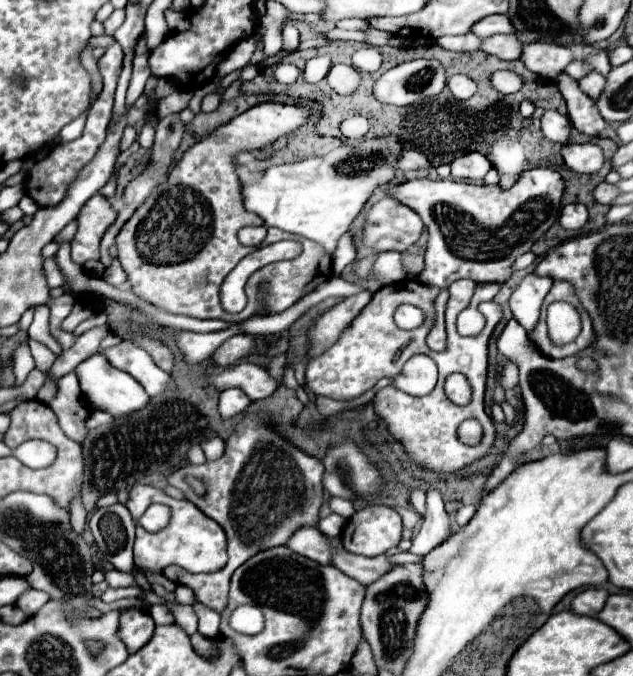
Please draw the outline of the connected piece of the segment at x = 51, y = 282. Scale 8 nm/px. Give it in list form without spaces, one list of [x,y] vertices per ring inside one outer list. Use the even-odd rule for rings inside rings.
[[[50,256],[44,260],[44,270],[46,270],[46,278],[48,278],[48,286],[56,288],[56,286],[64,286],[66,278],[62,274],[62,270],[56,264],[56,256]]]

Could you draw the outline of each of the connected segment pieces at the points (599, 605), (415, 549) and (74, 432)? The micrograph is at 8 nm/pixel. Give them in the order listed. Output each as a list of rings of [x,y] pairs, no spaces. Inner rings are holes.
[[[588,588],[572,600],[572,612],[584,614],[584,616],[596,616],[604,608],[608,596],[610,594],[604,588]]]
[[[438,490],[428,492],[426,516],[424,516],[418,536],[412,540],[414,544],[412,544],[410,552],[420,556],[426,556],[428,552],[432,552],[436,546],[440,546],[452,534],[450,524],[452,522],[444,510],[444,502],[442,502],[440,492]]]
[[[70,372],[62,376],[60,380],[56,380],[56,386],[58,386],[56,396],[50,400],[48,406],[58,416],[58,422],[64,434],[74,442],[82,442],[82,438],[86,438],[88,428],[84,422],[90,410],[88,410],[88,402],[82,398],[76,374]]]

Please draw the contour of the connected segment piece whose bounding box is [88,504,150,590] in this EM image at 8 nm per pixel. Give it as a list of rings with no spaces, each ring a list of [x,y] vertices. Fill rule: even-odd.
[[[112,504],[104,508],[96,508],[88,520],[90,532],[102,552],[102,556],[114,564],[116,570],[132,572],[136,576],[136,584],[144,590],[150,590],[146,578],[134,572],[132,562],[132,544],[134,544],[134,530],[136,522],[132,520],[130,512],[124,504]]]

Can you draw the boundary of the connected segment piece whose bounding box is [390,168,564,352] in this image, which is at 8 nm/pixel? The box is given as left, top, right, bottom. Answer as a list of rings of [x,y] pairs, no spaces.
[[[534,168],[526,170],[520,180],[508,188],[502,190],[498,184],[494,186],[478,186],[478,184],[466,184],[466,182],[454,182],[454,180],[408,180],[398,186],[390,186],[392,198],[398,198],[398,202],[404,202],[412,210],[416,210],[426,224],[430,232],[428,248],[426,248],[426,270],[422,272],[422,284],[438,286],[440,293],[435,300],[435,323],[432,332],[427,335],[426,344],[432,350],[440,352],[446,350],[445,310],[450,294],[446,288],[450,282],[458,278],[472,278],[476,282],[506,282],[512,276],[514,260],[526,252],[530,252],[532,244],[546,234],[546,230],[558,220],[560,204],[564,196],[564,180],[558,172],[552,168]]]

